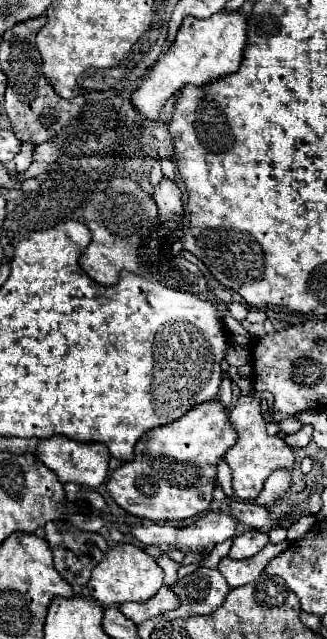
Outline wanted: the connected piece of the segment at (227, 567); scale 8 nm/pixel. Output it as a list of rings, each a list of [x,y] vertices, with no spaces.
[[[280,541],[280,543],[268,543],[260,553],[256,553],[250,559],[242,559],[242,561],[234,561],[230,557],[222,557],[218,563],[218,571],[224,575],[224,579],[228,581],[228,585],[240,587],[246,583],[252,583],[266,567],[266,563],[270,559],[274,559],[276,555],[280,555],[284,549],[288,547],[288,541]]]

